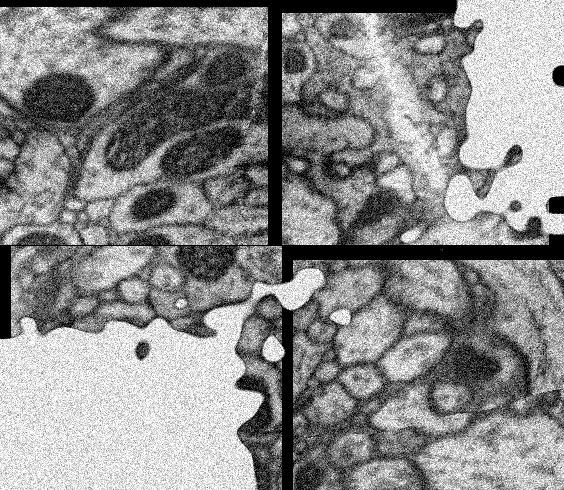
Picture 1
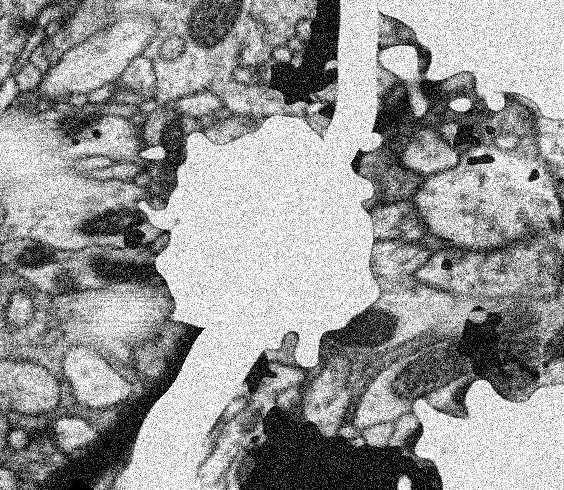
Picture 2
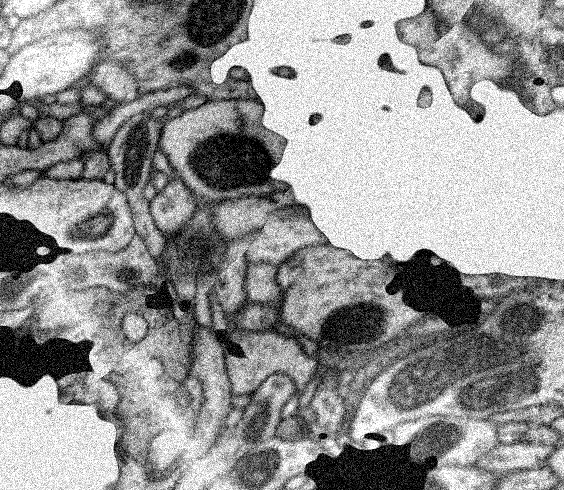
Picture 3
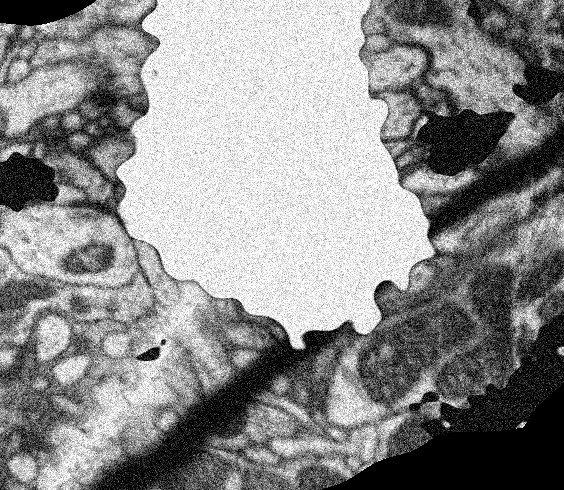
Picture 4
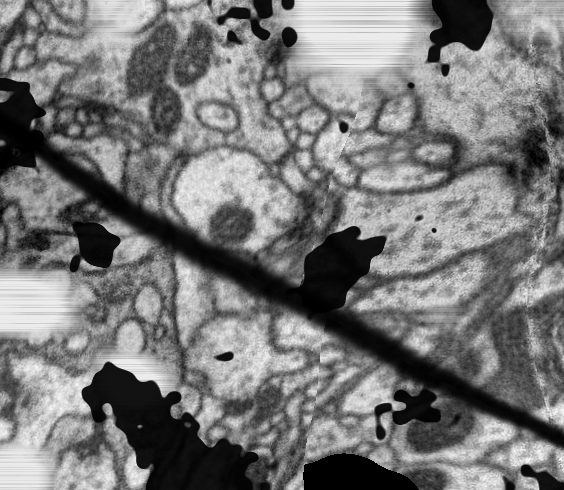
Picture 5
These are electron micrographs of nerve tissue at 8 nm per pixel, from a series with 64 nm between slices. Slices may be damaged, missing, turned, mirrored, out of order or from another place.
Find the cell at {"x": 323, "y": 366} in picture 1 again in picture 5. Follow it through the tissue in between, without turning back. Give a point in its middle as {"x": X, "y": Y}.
{"x": 304, "y": 160}

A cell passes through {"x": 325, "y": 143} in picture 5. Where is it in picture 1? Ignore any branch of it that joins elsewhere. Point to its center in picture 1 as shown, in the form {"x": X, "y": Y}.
{"x": 364, "y": 337}

